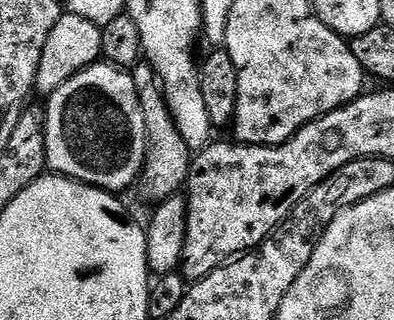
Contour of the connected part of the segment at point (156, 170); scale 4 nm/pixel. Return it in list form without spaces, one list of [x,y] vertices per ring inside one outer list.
[[[147,64],[133,67],[133,79],[139,96],[145,125],[145,165],[141,171],[139,187],[141,194],[150,204],[165,202],[171,196],[181,194],[189,180],[191,151],[173,126],[173,119],[166,108],[165,98],[157,81],[157,74]]]

